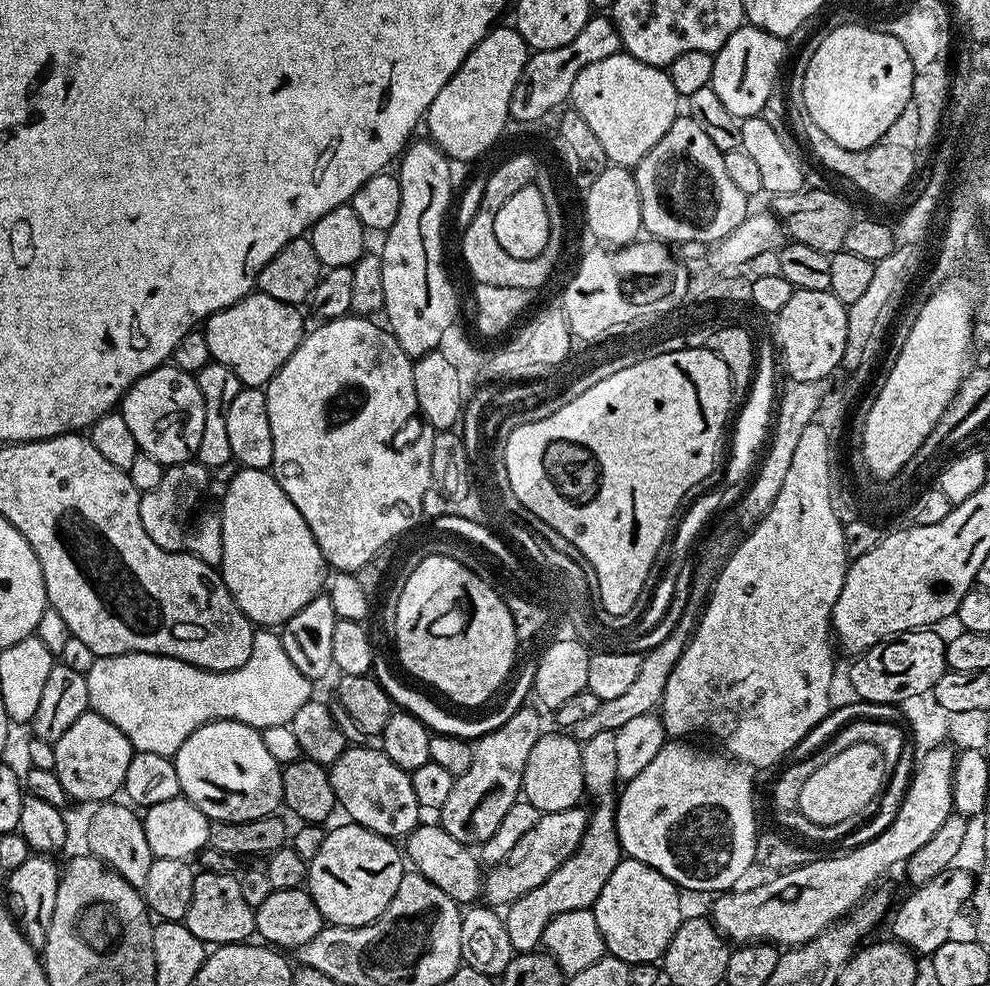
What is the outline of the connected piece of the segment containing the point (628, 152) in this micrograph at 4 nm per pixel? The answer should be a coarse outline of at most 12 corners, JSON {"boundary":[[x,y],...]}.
{"boundary":[[627,54],[573,80],[571,107],[616,166],[675,122],[667,71]]}

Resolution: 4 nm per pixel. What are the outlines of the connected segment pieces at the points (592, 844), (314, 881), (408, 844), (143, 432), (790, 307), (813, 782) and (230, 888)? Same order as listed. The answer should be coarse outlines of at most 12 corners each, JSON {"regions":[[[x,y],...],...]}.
{"regions":[[[615,732],[580,745],[596,799],[582,842],[503,913],[513,953],[558,914],[592,908],[620,865]],[[344,822],[308,861],[329,925],[380,919],[405,871],[387,836]],[[421,822],[403,841],[407,863],[454,903],[481,895],[477,853]],[[169,362],[120,401],[141,452],[187,464],[206,410]],[[795,289],[775,320],[793,381],[843,365],[848,309]],[[855,744],[806,782],[796,808],[822,826],[879,797],[890,765]],[[196,872],[183,924],[205,946],[253,939],[231,872]]]}

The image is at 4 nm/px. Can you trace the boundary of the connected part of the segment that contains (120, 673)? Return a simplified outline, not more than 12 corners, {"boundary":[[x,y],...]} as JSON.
{"boundary":[[279,635],[211,672],[97,658],[88,707],[135,751],[175,757],[212,720],[291,724],[314,696]]}

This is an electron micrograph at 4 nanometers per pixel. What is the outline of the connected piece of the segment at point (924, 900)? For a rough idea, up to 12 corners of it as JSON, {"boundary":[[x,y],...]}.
{"boundary":[[974,876],[930,878],[893,911],[896,943],[925,958],[953,939]]}

